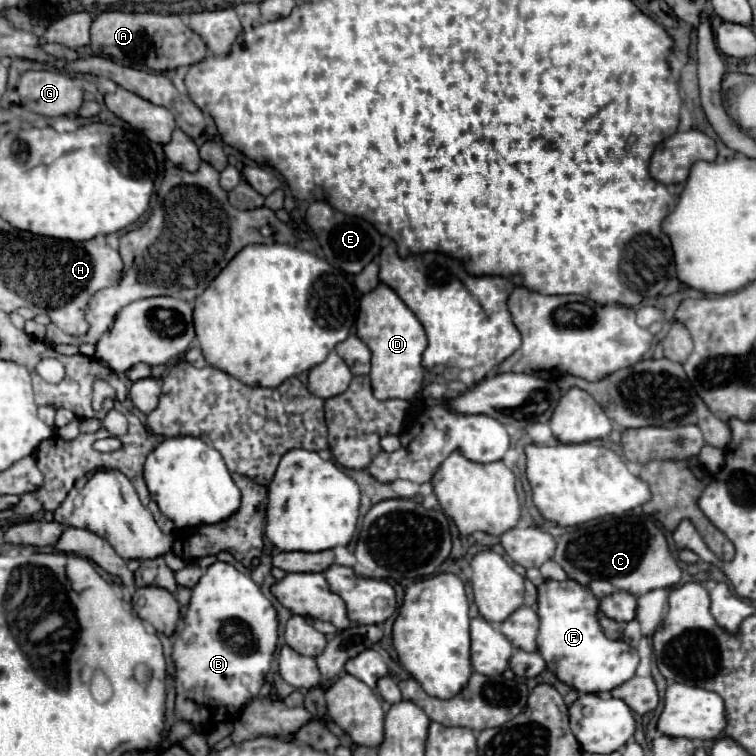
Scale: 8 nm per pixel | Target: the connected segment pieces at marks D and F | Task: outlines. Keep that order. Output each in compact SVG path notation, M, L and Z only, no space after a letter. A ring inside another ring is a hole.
M379 284L375 290L371 290L361 298L359 314L361 318L357 324L357 336L371 350L369 378L371 378L373 394L381 400L415 398L423 384L425 370L421 366L421 354L427 348L427 336L421 322L405 306L405 302L385 284Z
M547 580L539 586L539 602L537 602L537 614L541 618L541 628L539 628L539 636L537 636L539 654L545 658L547 668L561 682L569 684L573 690L577 690L581 694L611 692L613 688L617 688L623 682L627 682L629 678L633 678L635 670L639 666L639 652L633 646L629 646L623 640L609 640L603 634L603 630L597 622L597 608L599 608L599 600L589 590L579 586L577 582Z

